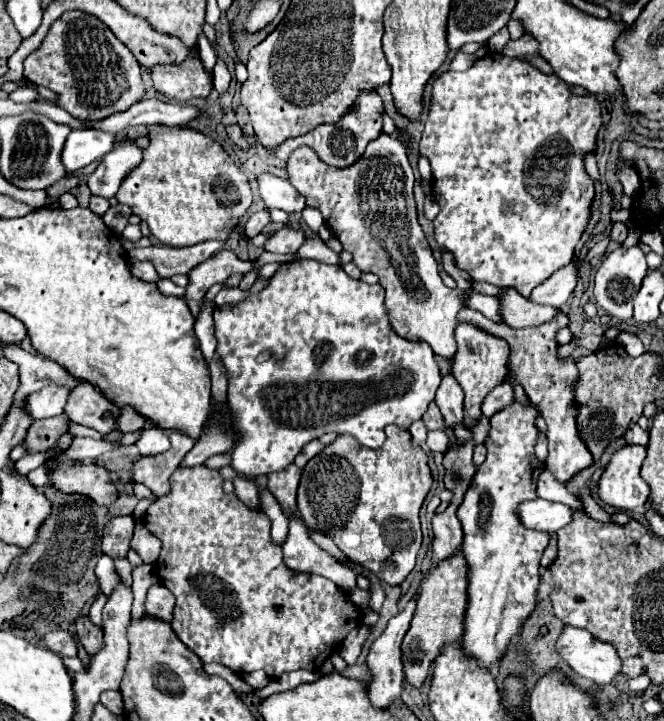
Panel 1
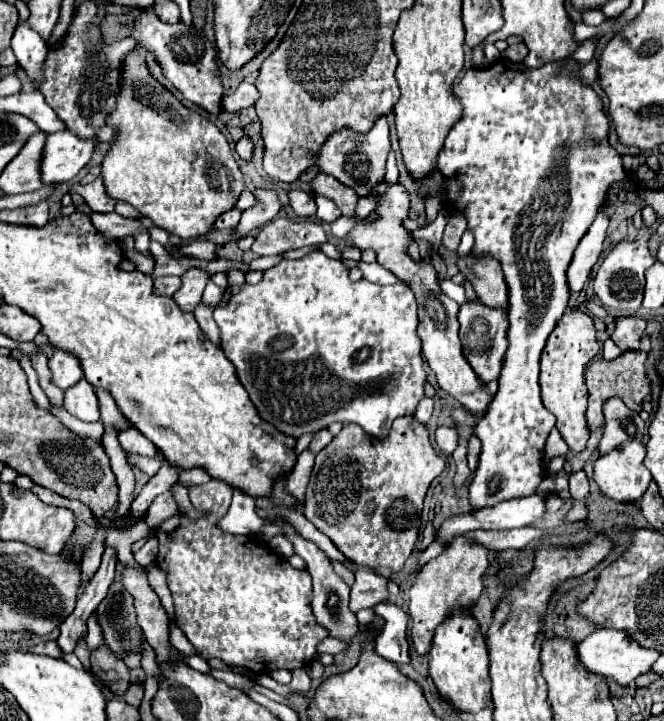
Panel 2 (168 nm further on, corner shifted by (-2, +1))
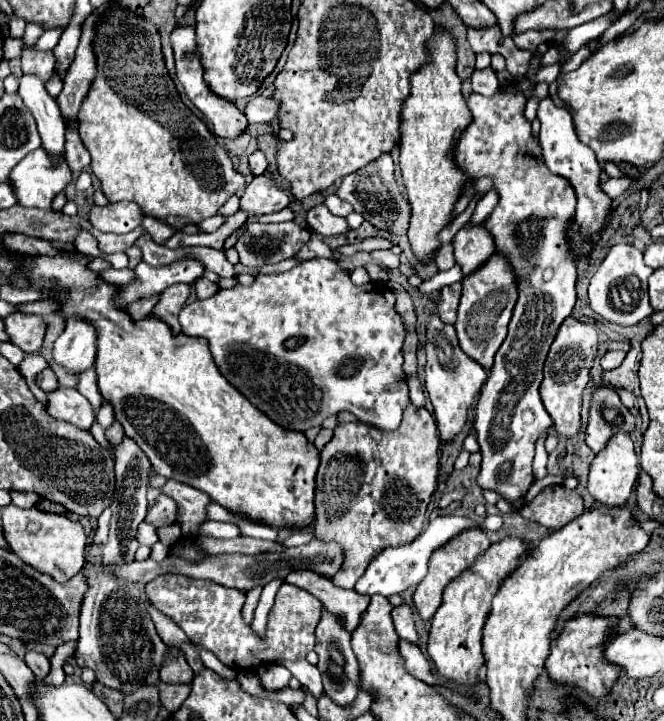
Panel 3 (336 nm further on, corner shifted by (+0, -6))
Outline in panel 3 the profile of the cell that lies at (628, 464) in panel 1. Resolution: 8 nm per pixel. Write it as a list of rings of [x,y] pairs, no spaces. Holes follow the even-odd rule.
[[[614,434],[604,450],[596,454],[596,458],[590,464],[590,474],[588,474],[588,492],[590,496],[606,506],[624,506],[626,500],[630,498],[630,492],[638,480],[638,456],[634,452],[634,442],[630,434]]]

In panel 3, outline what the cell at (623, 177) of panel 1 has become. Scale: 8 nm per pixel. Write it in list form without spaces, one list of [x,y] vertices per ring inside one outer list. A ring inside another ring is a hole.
[[[512,84],[502,86],[490,98],[472,92],[468,98],[468,108],[474,116],[474,122],[462,132],[456,144],[456,162],[468,174],[468,178],[490,176],[494,180],[494,188],[498,190],[500,200],[494,212],[484,222],[484,226],[492,232],[496,248],[508,256],[510,266],[518,274],[518,304],[514,308],[514,316],[508,326],[506,342],[496,352],[494,366],[480,390],[474,422],[474,430],[482,452],[478,484],[484,490],[498,490],[508,502],[524,496],[530,484],[534,482],[532,476],[534,444],[538,436],[552,426],[552,418],[546,414],[546,408],[538,394],[542,382],[542,366],[560,324],[572,314],[572,308],[576,304],[576,260],[568,246],[568,224],[574,218],[576,194],[572,192],[568,180],[550,174],[550,170],[546,168],[540,144],[532,136],[530,122],[524,118],[524,106],[526,106],[524,94],[516,90]]]

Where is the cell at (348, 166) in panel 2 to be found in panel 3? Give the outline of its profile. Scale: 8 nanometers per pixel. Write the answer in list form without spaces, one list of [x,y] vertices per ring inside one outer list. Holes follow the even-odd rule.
[[[382,154],[376,162],[364,166],[362,170],[346,176],[342,180],[342,186],[338,188],[338,196],[346,202],[352,204],[354,212],[348,216],[348,222],[352,224],[352,228],[358,228],[364,220],[368,220],[374,228],[378,230],[386,230],[394,236],[406,236],[408,232],[408,222],[410,222],[410,204],[404,196],[400,196],[400,186],[394,178],[394,162],[390,158],[390,154]]]

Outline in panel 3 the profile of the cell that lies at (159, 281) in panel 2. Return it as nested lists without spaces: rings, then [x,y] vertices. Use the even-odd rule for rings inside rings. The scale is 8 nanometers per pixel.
[[[156,296],[156,298],[150,298],[150,300],[134,302],[134,306],[128,308],[128,316],[132,318],[132,322],[138,322],[138,320],[146,318],[146,316],[150,314],[150,310],[154,308],[154,302],[156,302],[156,300],[158,300],[158,296]]]

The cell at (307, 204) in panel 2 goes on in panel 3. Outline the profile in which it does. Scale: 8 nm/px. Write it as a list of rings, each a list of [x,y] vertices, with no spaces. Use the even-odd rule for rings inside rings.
[[[324,204],[322,206],[316,206],[312,210],[308,210],[308,226],[322,234],[322,236],[342,236],[342,234],[348,234],[350,232],[350,226],[346,222],[346,218],[340,218],[340,216],[334,216]]]

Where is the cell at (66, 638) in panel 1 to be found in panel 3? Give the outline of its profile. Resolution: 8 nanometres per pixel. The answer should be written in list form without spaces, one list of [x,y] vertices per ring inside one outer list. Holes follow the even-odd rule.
[[[30,650],[30,652],[26,652],[24,662],[26,662],[26,666],[36,674],[36,678],[46,678],[46,676],[48,676],[50,660],[48,660],[44,654]]]

